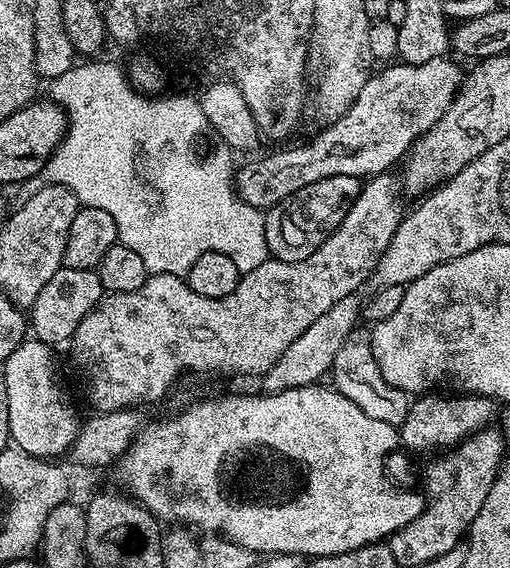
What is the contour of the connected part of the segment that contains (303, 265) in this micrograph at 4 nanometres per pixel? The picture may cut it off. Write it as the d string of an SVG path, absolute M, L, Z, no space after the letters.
M390 174L369 177L363 183L356 202L352 202L352 210L348 210L344 222L311 256L291 264L283 260L268 258L263 264L256 266L256 270L243 272L242 281L238 283L236 290L232 290L232 294L228 294L224 298L204 298L204 294L196 294L190 289L183 277L173 276L172 274L147 275L144 286L140 286L140 290L132 290L128 294L110 294L103 298L87 314L84 322L80 322L74 339L69 341L68 344L70 360L74 363L74 368L78 371L83 386L86 387L86 396L90 399L91 406L94 407L93 411L95 413L119 412L121 408L133 409L138 406L134 404L140 403L141 400L158 400L185 372L215 372L218 376L261 377L274 365L276 358L280 358L280 354L284 354L284 350L288 350L288 346L292 346L292 342L296 342L296 338L300 338L300 334L304 334L304 330L308 330L308 326L312 326L312 322L316 322L316 318L320 318L320 314L332 310L332 306L336 306L336 302L340 302L340 298L355 295L359 291L358 287L361 284L365 285L369 281L370 275L374 273L375 266L380 262L380 258L384 254L384 250L388 250L388 244L392 242L392 236L396 234L404 215L402 200L398 197L400 184L399 181L397 184L392 177L393 175Z

